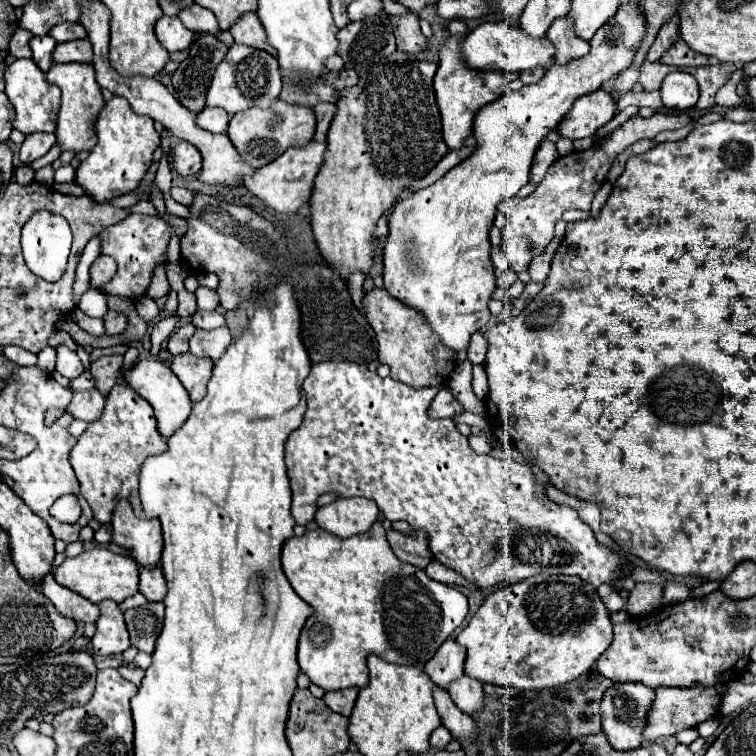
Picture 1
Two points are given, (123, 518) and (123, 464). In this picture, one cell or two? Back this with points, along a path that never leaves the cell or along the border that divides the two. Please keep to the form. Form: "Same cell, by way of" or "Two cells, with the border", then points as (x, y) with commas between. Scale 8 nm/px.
Two cells, with the border (111, 523), (114, 509), (121, 500), (129, 501), (134, 513), (139, 517), (143, 517)

